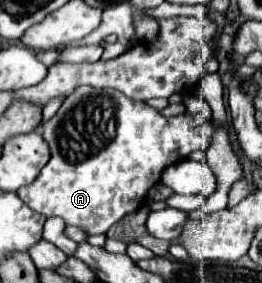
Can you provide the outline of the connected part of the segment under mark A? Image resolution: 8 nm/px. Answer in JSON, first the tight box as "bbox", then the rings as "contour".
{"bbox":[18,87,212,235],"contour":[[[78,87],[58,109],[58,113],[44,125],[42,137],[50,145],[50,161],[28,187],[18,191],[20,199],[44,217],[62,217],[66,225],[76,225],[88,235],[106,233],[122,217],[134,213],[144,205],[146,195],[154,183],[160,181],[162,171],[190,157],[194,151],[206,151],[212,137],[212,123],[190,113],[178,117],[164,117],[142,101],[132,101],[116,89]]]}

